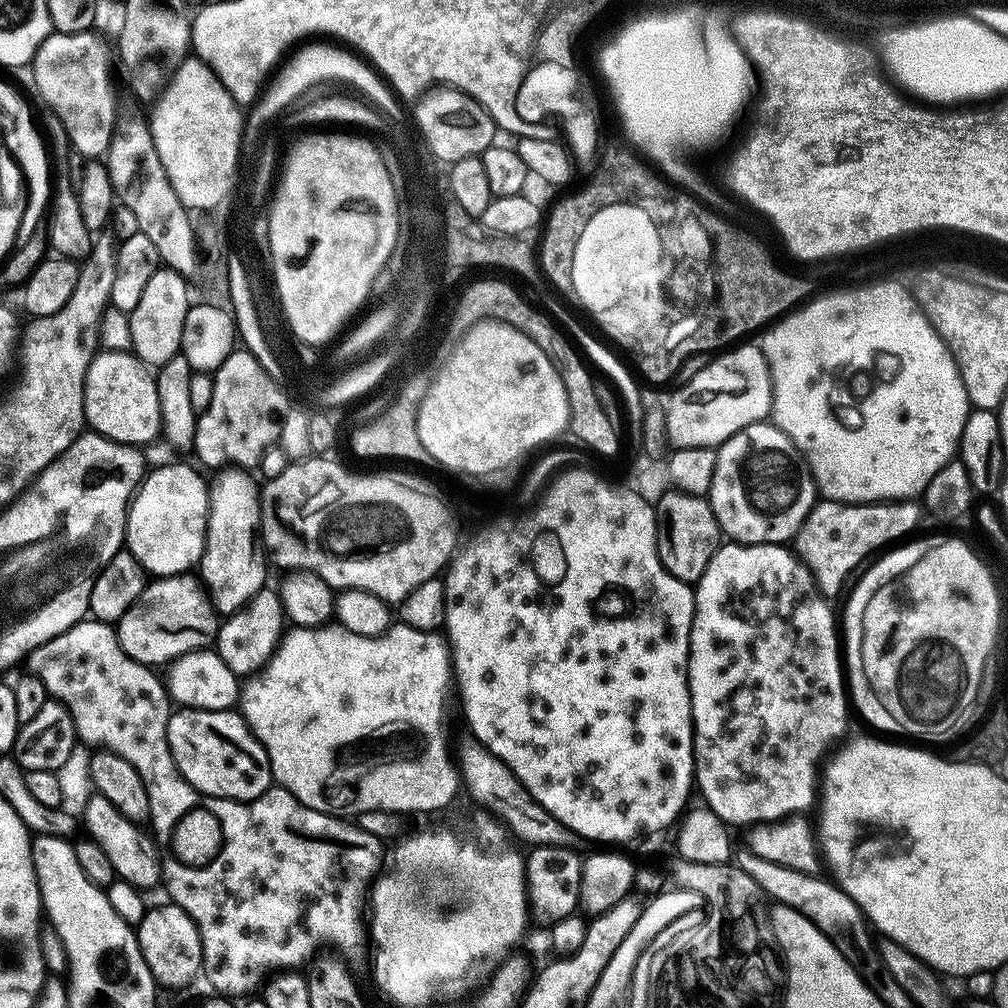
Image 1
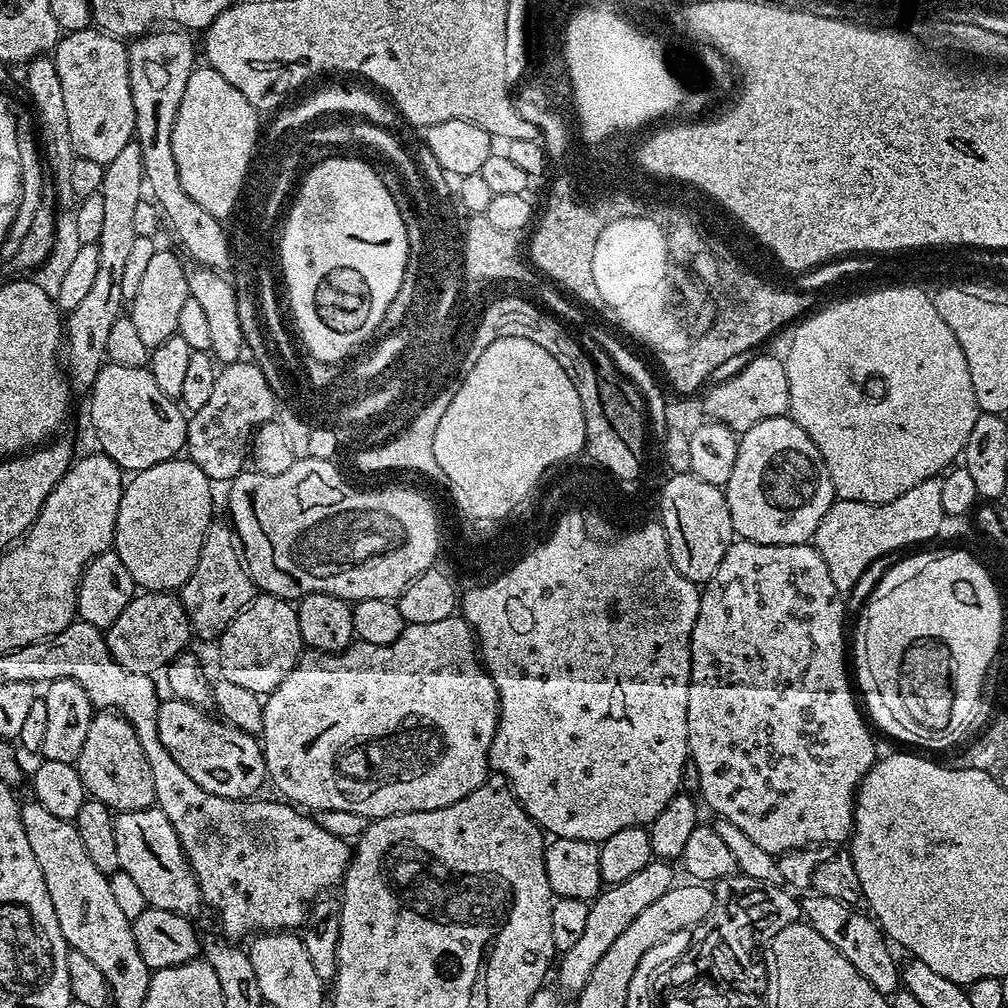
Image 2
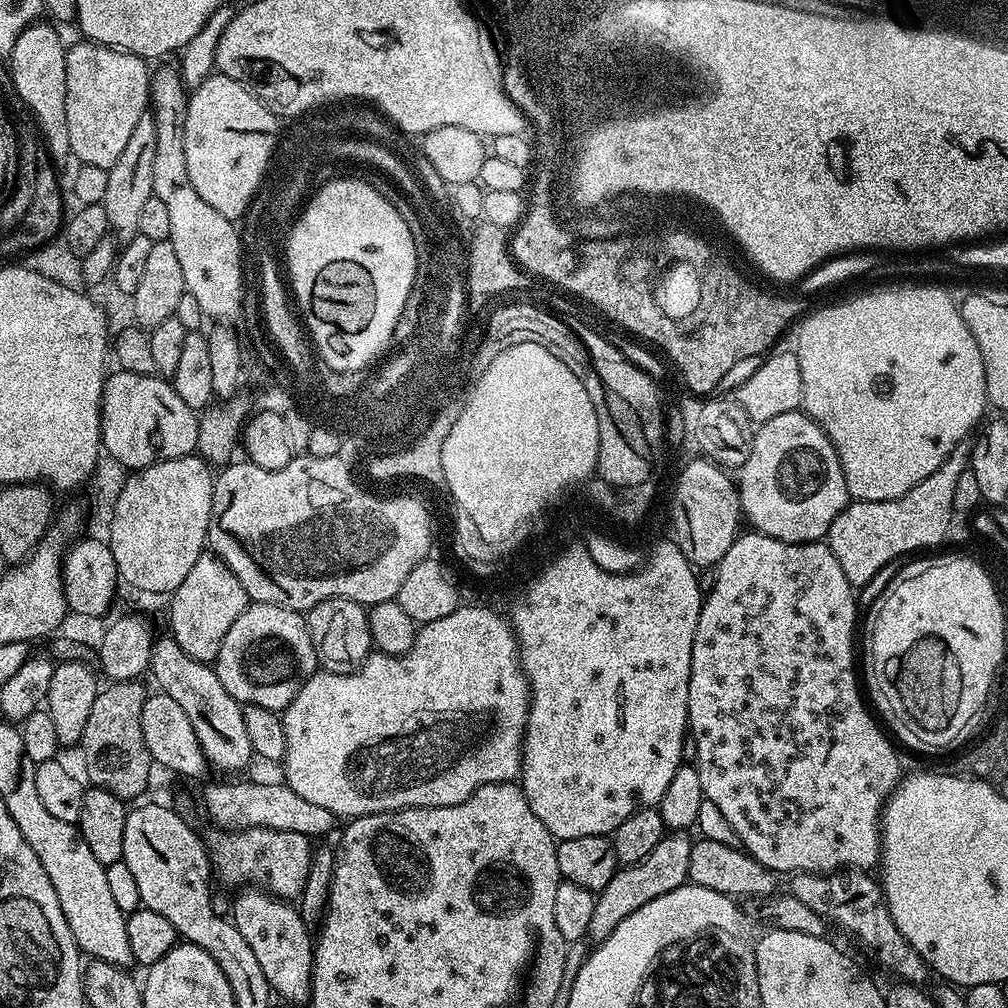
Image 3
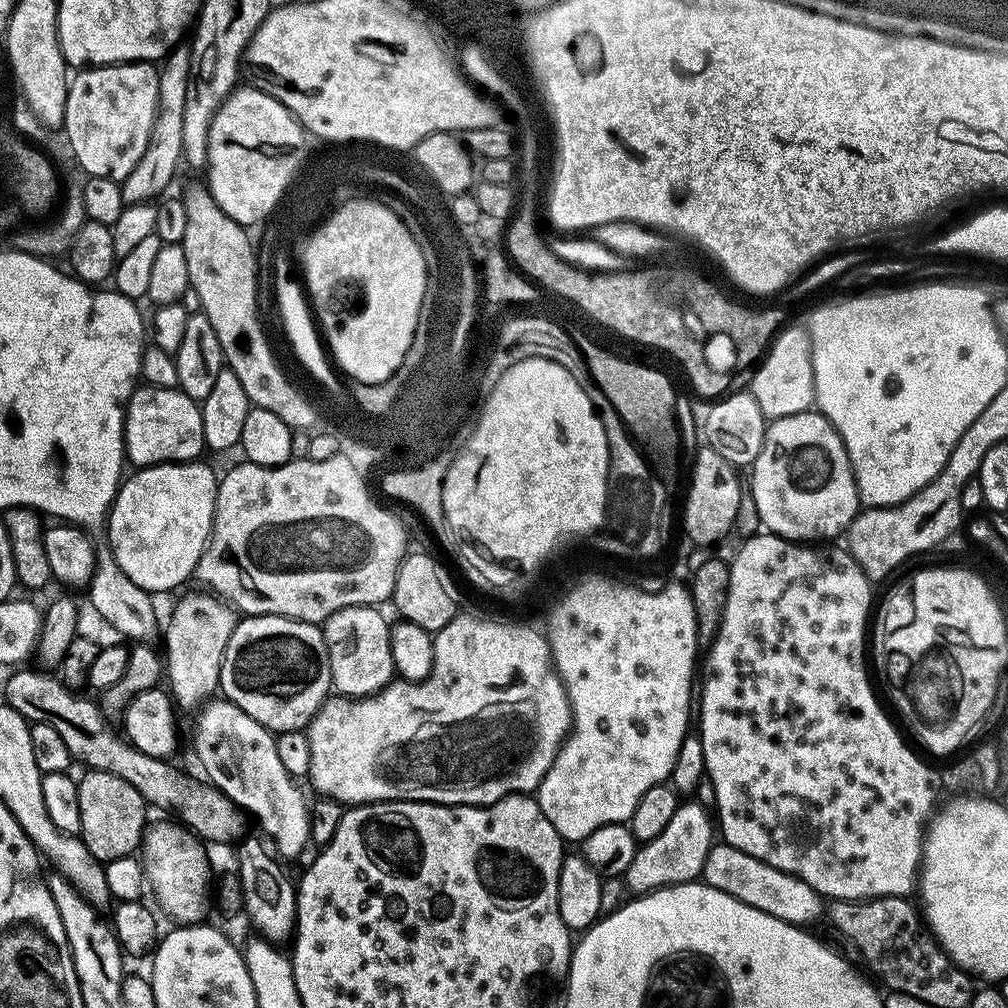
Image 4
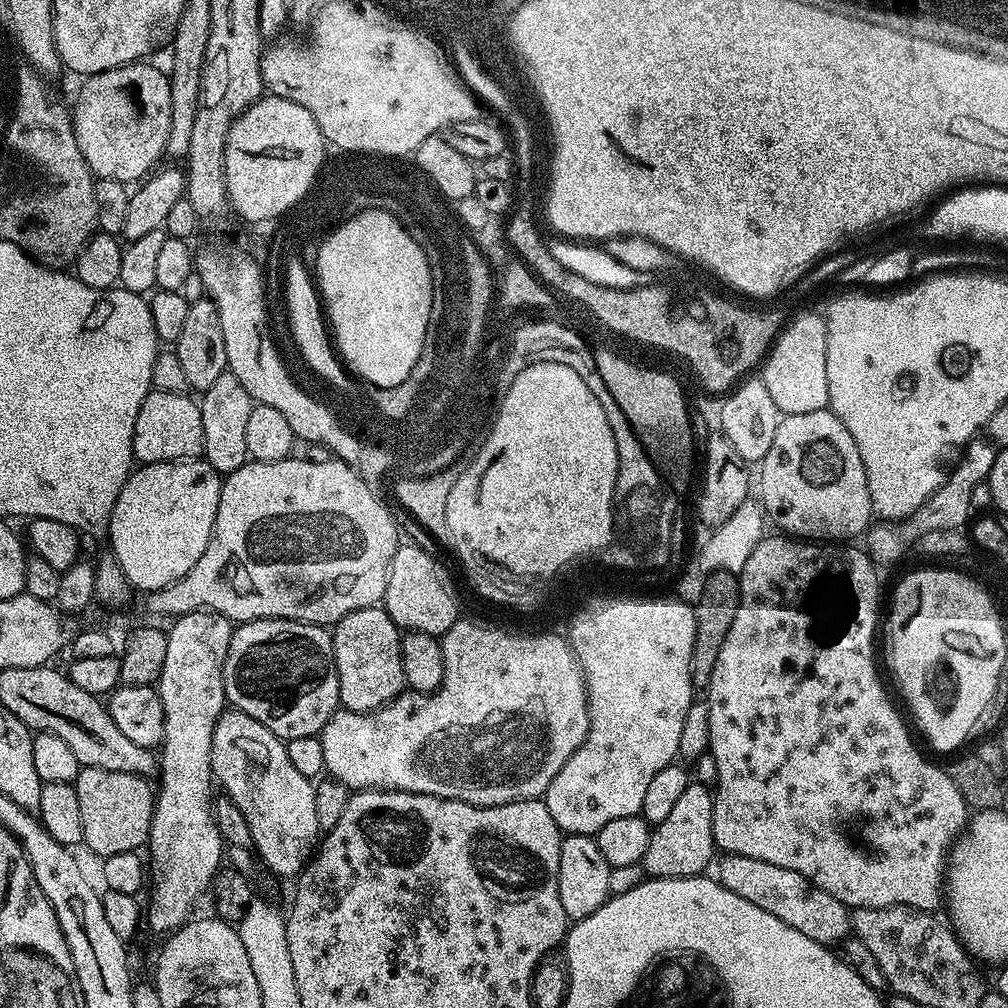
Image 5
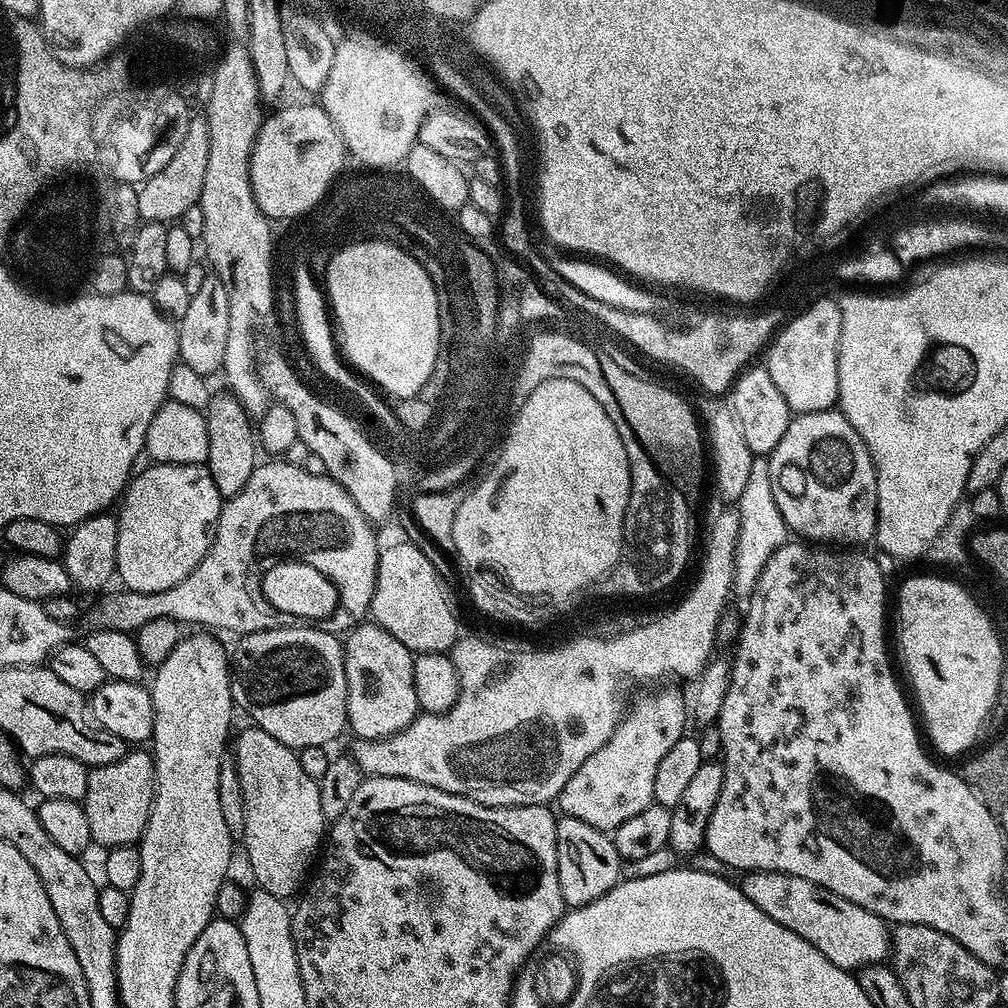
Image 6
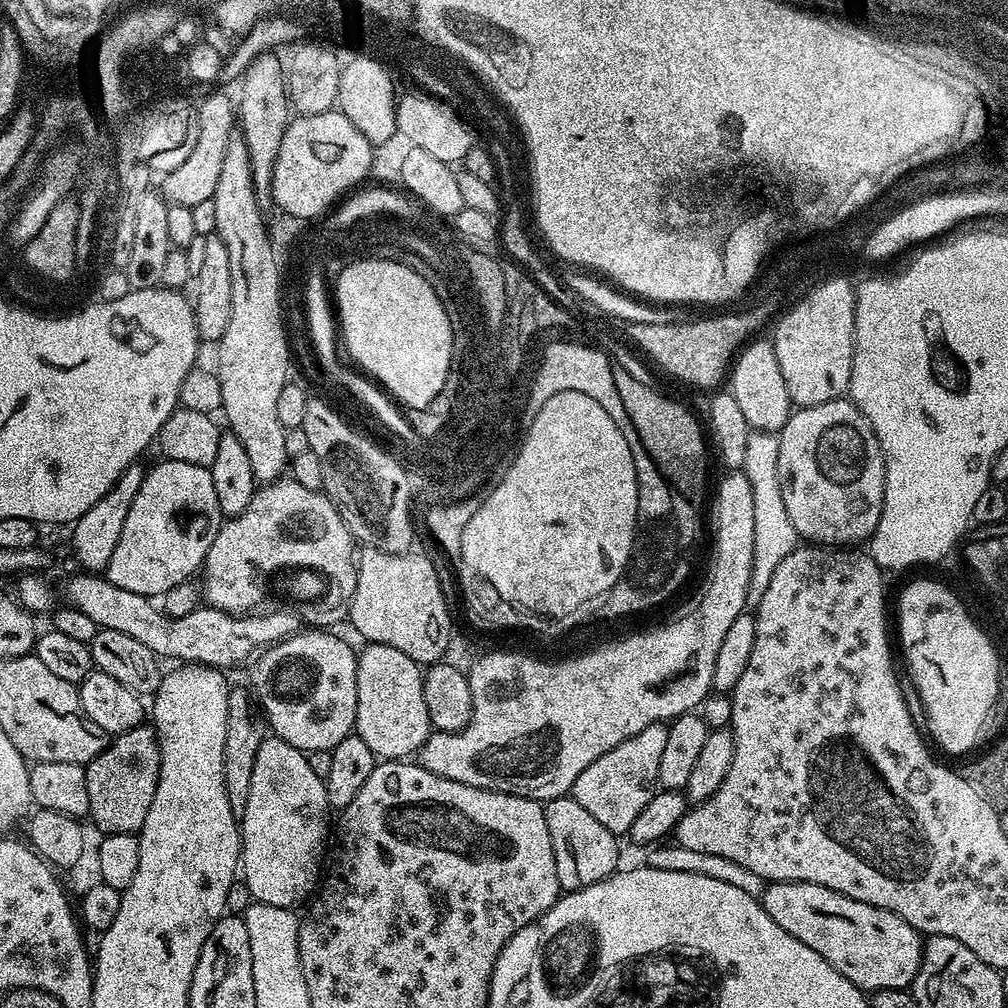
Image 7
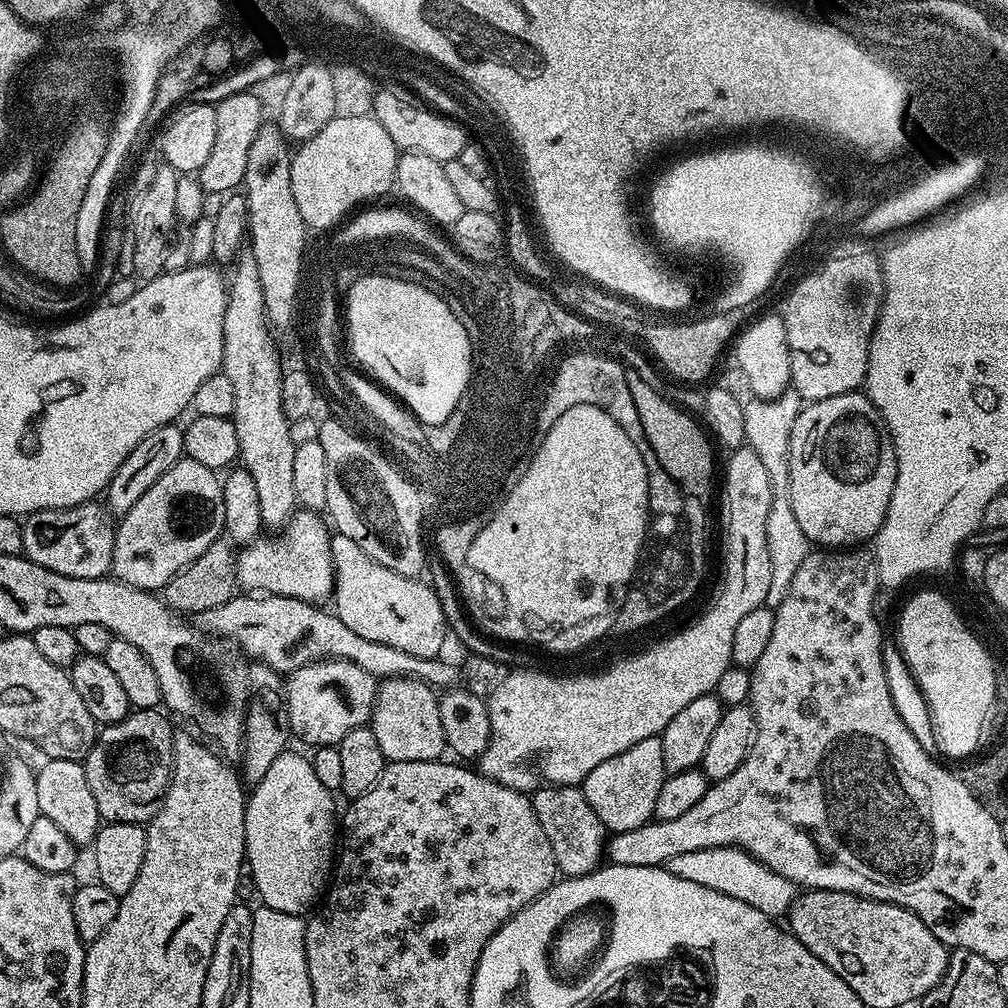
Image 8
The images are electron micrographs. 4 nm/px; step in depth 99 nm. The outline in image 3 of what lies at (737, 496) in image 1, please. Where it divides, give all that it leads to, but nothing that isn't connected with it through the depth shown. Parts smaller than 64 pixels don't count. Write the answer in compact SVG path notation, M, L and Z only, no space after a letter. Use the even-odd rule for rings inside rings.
M797 410L778 414L755 429L752 449L746 462L738 470L740 507L753 529L776 540L791 544L811 544L827 537L834 518L850 503L848 487L842 474L842 466L834 446L813 417Z

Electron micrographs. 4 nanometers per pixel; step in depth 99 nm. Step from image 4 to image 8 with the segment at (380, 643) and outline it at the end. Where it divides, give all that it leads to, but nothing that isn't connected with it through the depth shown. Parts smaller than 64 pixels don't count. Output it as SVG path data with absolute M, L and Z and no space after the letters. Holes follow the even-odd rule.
M409 676L387 677L377 687L376 705L372 707L372 719L370 727L374 738L378 738L378 746L382 746L382 754L385 761L402 762L403 764L422 764L425 762L436 762L446 752L444 742L444 731L442 730L442 714L440 713L440 701L437 689L432 685L415 680Z

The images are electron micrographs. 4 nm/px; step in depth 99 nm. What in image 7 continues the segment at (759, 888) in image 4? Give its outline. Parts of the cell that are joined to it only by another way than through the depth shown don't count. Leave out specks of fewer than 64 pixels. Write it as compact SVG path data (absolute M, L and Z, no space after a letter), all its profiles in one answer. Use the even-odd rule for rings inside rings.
M777 880L769 883L762 893L766 914L786 930L794 934L810 950L822 954L834 970L838 970L854 986L873 994L882 988L907 989L920 965L922 936L911 928L898 914L846 898L826 886L810 882Z

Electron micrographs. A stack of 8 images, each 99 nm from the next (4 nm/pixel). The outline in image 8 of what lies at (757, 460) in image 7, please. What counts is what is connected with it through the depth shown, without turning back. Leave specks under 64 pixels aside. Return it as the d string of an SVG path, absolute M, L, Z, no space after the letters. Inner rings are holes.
M790 388L777 399L760 400L753 397L749 401L743 403L745 443L758 455L773 489L771 509L767 514L767 550L770 552L771 582L767 590L765 607L774 610L785 598L795 571L810 551L810 541L803 534L794 510L791 509L789 496L790 430L793 429L793 424L800 413L802 401L800 396Z

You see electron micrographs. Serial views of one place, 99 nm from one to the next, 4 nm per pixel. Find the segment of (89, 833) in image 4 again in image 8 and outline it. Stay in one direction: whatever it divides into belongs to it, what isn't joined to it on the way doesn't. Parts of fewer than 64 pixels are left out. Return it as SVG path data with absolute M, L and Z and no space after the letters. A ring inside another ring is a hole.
M142 708L129 711L126 718L99 729L82 763L94 802L98 802L101 821L147 825L158 814L172 781L174 731L167 718L156 708Z

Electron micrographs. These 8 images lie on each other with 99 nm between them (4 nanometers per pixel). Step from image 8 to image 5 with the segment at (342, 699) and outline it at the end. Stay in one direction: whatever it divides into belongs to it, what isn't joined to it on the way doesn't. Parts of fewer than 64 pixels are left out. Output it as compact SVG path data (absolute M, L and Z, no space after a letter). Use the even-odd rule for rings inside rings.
M252 620L233 629L224 659L225 699L237 711L262 722L262 726L266 726L285 742L294 738L319 736L326 722L341 707L338 670L329 629L319 624L302 624L299 620Z

